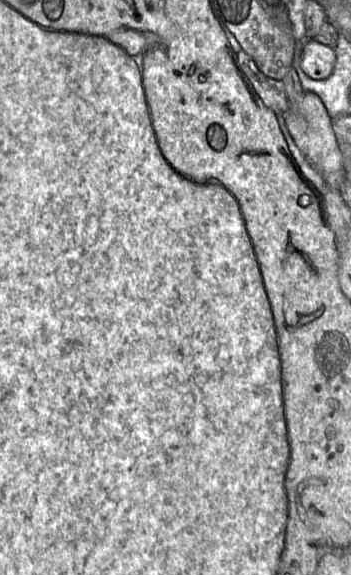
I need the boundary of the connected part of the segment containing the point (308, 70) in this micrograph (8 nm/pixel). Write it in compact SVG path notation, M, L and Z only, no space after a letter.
M313 39L304 42L300 68L311 78L315 80L328 78L333 72L335 62L335 48Z

